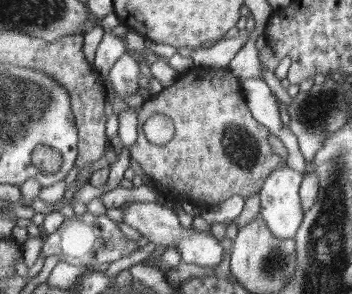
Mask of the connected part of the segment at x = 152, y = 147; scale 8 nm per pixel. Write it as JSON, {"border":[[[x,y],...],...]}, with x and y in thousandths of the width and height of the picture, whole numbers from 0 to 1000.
{"border":[[[551,224],[517,248],[486,296],[412,340],[389,378],[401,425],[435,388],[489,398],[494,459],[480,486],[429,486],[398,442],[389,480],[369,500],[369,534],[398,554],[446,653],[474,663],[494,690],[548,673],[560,694],[597,704],[665,663],[730,670],[736,643],[662,636],[741,636],[798,554],[798,534],[776,527],[764,500],[764,446],[722,405],[702,364],[679,262],[648,231]]]}

